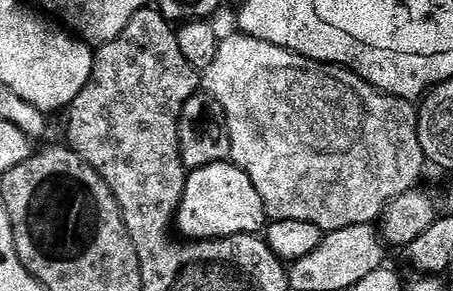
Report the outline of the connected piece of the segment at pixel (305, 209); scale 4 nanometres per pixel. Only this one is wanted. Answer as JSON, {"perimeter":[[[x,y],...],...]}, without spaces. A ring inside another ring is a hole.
{"perimeter":[[[236,35],[237,37],[225,37],[221,42],[219,51],[215,55],[215,61],[211,67],[203,71],[203,89],[208,96],[213,97],[223,107],[225,112],[225,126],[229,128],[231,139],[231,151],[229,156],[232,164],[239,166],[255,183],[255,191],[259,191],[259,199],[263,199],[265,216],[269,221],[282,221],[283,219],[299,219],[299,223],[315,223],[325,233],[339,231],[343,227],[355,227],[356,225],[372,225],[380,218],[382,211],[391,203],[391,199],[399,199],[403,191],[418,188],[421,172],[427,166],[427,158],[423,147],[419,143],[419,123],[417,115],[418,106],[412,100],[403,97],[392,97],[381,89],[367,83],[358,73],[352,73],[350,69],[343,69],[339,65],[328,61],[313,61],[310,57],[304,57],[293,53],[290,49],[284,49],[278,45],[272,45],[266,41],[260,41],[254,37]]]}

